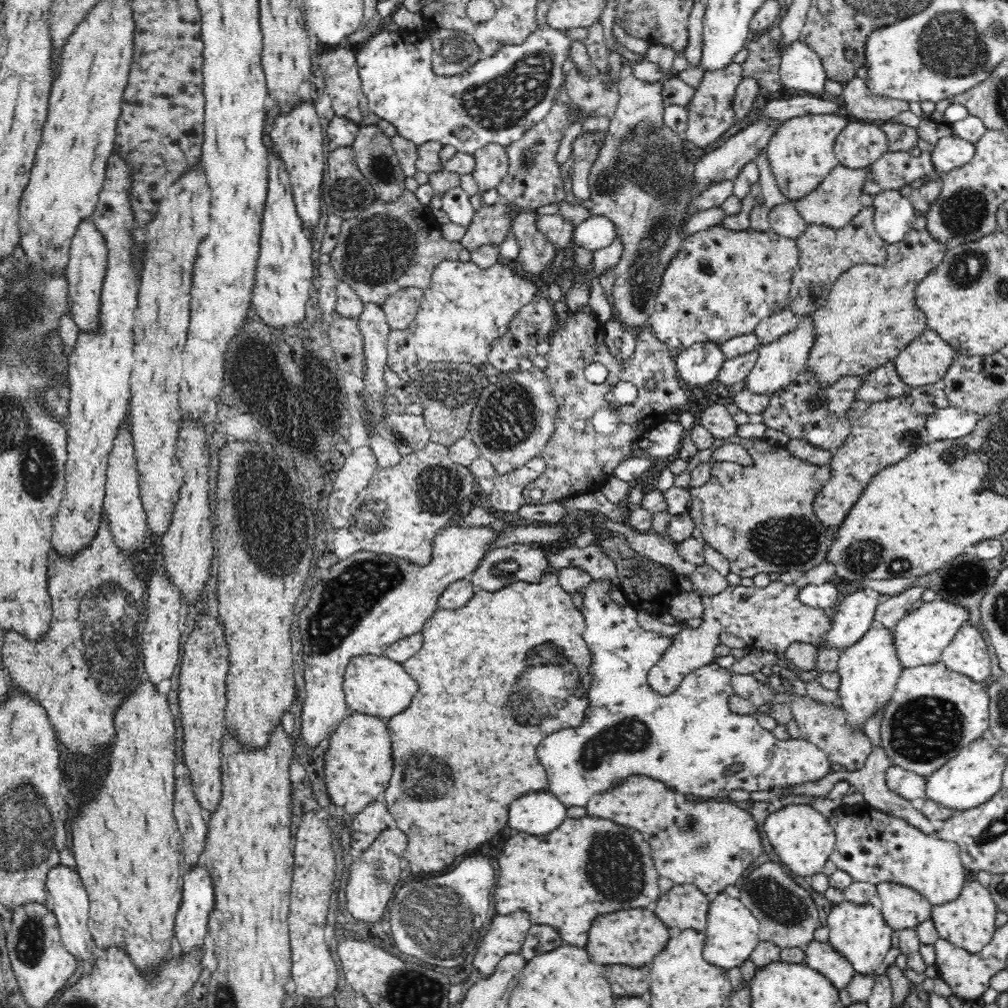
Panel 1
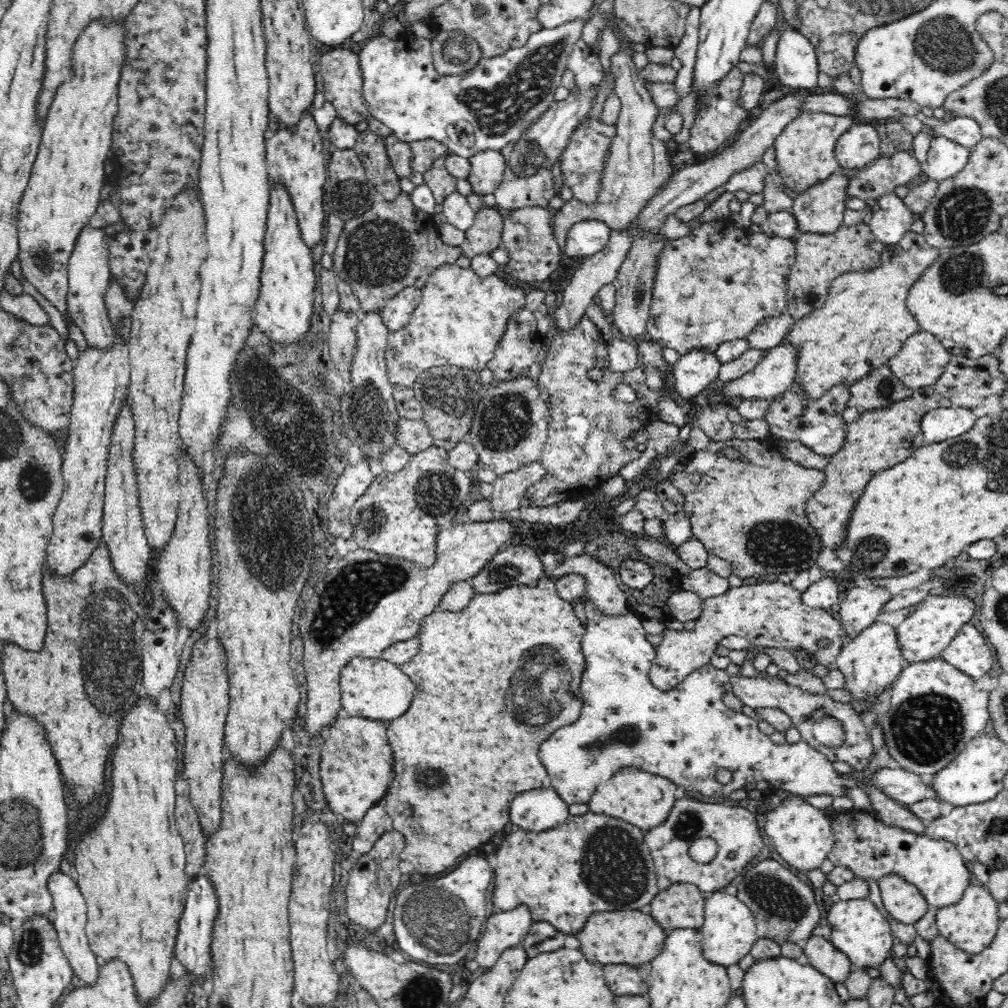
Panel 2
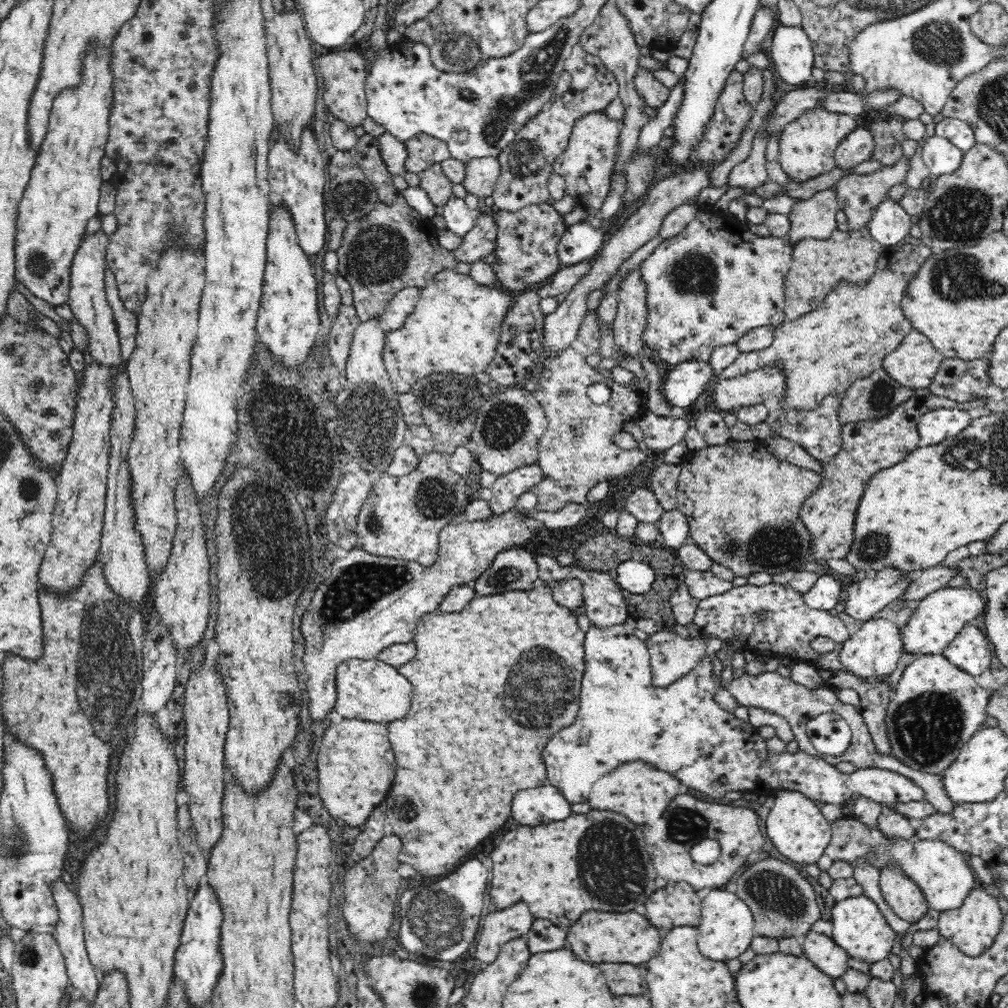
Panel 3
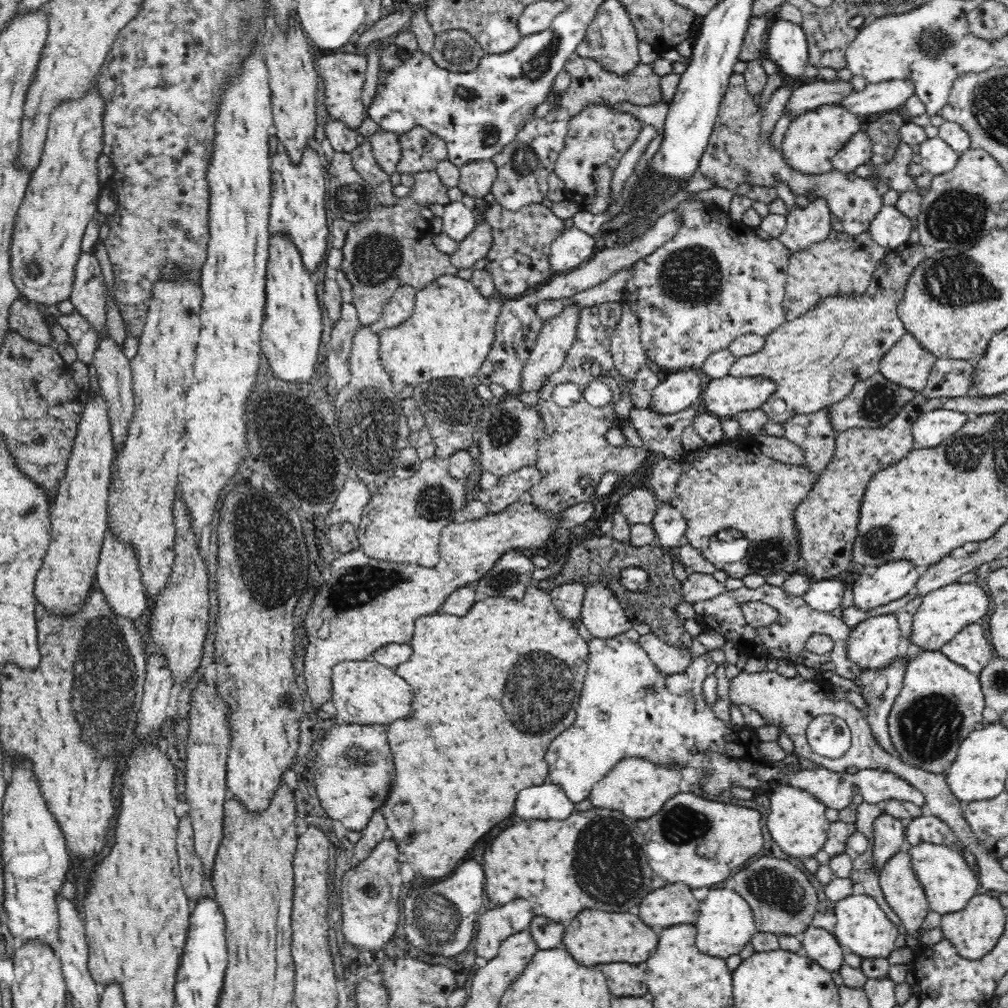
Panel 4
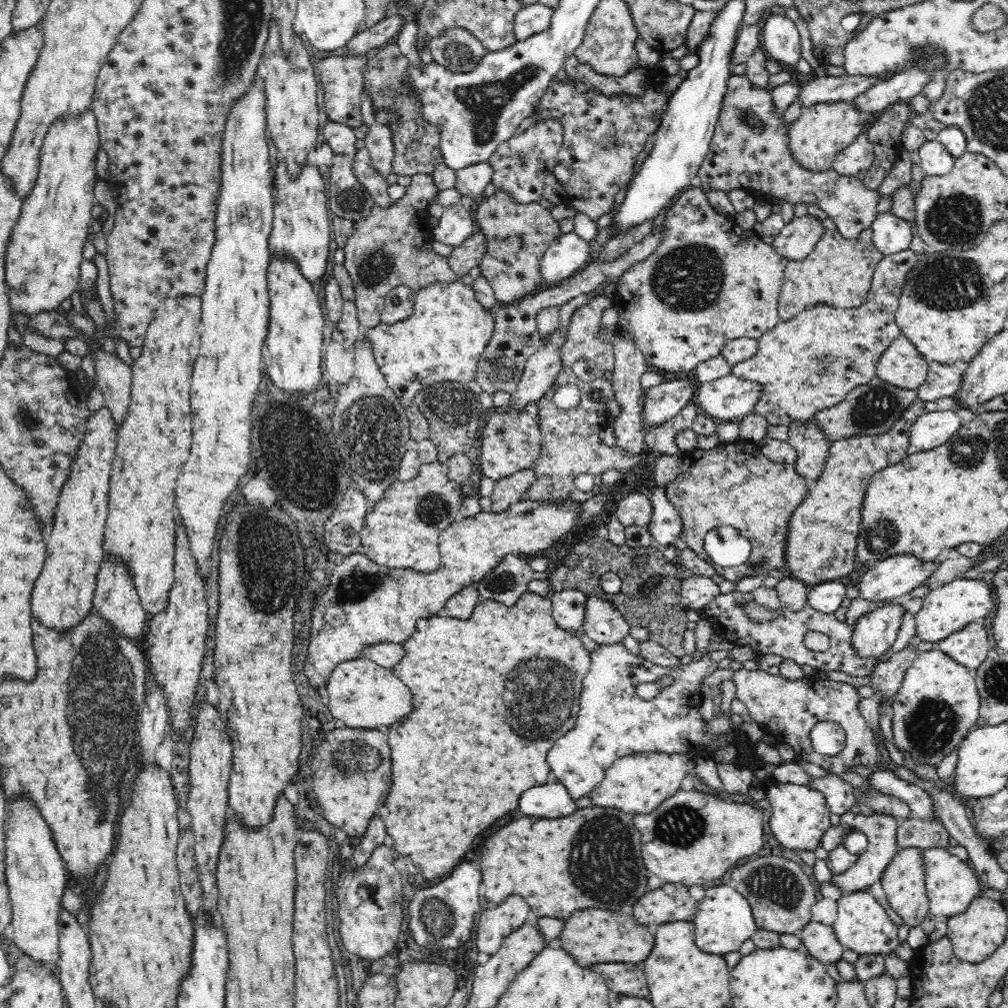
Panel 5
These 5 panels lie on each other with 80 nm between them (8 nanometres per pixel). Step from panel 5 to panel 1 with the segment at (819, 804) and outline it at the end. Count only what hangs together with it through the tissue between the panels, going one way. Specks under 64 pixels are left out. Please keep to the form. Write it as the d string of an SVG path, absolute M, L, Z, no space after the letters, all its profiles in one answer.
M789 804L769 813L764 822L764 831L779 860L784 862L788 870L802 878L820 874L836 846L835 831L827 817L807 804Z

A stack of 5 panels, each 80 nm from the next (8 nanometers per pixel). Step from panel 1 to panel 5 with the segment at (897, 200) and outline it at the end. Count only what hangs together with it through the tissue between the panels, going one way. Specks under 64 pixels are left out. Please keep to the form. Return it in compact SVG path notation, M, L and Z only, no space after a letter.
M890 212L876 214L871 225L871 240L885 255L910 249L914 237L914 223Z

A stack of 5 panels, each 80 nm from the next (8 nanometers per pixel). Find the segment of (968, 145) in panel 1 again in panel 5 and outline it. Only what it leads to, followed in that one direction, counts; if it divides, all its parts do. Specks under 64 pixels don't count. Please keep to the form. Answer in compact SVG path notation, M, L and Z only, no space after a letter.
M937 138L924 142L918 152L921 158L920 166L926 175L944 176L952 172L954 155Z

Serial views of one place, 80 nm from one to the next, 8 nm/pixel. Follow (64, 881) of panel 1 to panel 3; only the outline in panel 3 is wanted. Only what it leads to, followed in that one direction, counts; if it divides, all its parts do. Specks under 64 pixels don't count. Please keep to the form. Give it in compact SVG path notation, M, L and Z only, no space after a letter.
M62 877L54 879L50 883L50 888L53 894L53 899L55 900L55 905L57 906L58 915L56 926L53 928L52 933L55 935L56 941L58 941L58 946L64 955L70 984L72 984L74 988L80 990L81 994L92 1002L93 995L98 988L98 976L96 976L96 967L94 967L94 963L90 961L85 945L82 903L80 903L80 899L76 896L76 892L74 892L74 890L62 880Z

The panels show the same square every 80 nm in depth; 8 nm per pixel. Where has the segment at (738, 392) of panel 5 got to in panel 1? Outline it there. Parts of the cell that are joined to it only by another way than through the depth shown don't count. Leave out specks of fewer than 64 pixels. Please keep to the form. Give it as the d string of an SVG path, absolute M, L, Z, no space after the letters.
M808 313L787 333L781 334L776 341L761 344L757 349L757 359L749 372L743 386L748 385L752 391L768 393L780 390L796 380L796 377L808 367L808 358L816 345L816 321L814 314Z

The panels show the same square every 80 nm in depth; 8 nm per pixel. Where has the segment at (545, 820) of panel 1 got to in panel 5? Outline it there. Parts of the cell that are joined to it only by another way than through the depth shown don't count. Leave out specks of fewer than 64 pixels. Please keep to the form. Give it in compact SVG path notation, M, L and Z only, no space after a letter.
M550 779L550 784L530 788L518 800L518 810L524 816L536 818L564 818L577 809L565 786Z

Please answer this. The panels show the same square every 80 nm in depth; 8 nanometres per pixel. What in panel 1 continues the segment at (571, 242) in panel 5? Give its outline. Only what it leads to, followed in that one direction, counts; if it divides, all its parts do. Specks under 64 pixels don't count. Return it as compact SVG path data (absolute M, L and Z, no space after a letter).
M593 216L574 229L572 240L596 252L618 241L618 234L615 223L608 216Z

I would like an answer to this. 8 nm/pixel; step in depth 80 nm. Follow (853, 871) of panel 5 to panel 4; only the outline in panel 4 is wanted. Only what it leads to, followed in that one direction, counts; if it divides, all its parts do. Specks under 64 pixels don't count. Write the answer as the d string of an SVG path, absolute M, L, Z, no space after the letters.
M883 812L874 820L874 859L880 872L884 863L900 850L907 850L911 846L907 838L907 823L895 816Z

